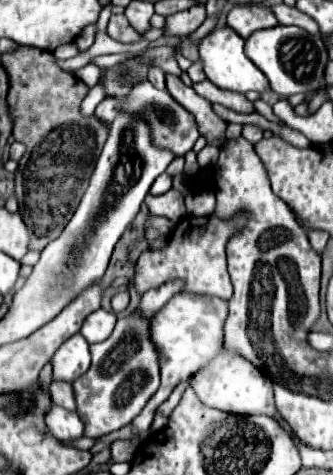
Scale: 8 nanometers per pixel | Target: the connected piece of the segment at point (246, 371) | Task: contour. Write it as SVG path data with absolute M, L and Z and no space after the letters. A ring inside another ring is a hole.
M222 349L222 353L210 361L206 367L202 367L196 375L194 375L194 391L198 395L198 399L212 407L212 409L220 409L226 413L236 413L236 415L268 415L274 417L288 433L290 427L284 419L280 419L276 407L274 407L274 397L272 397L272 383L246 359L228 353L226 349Z

